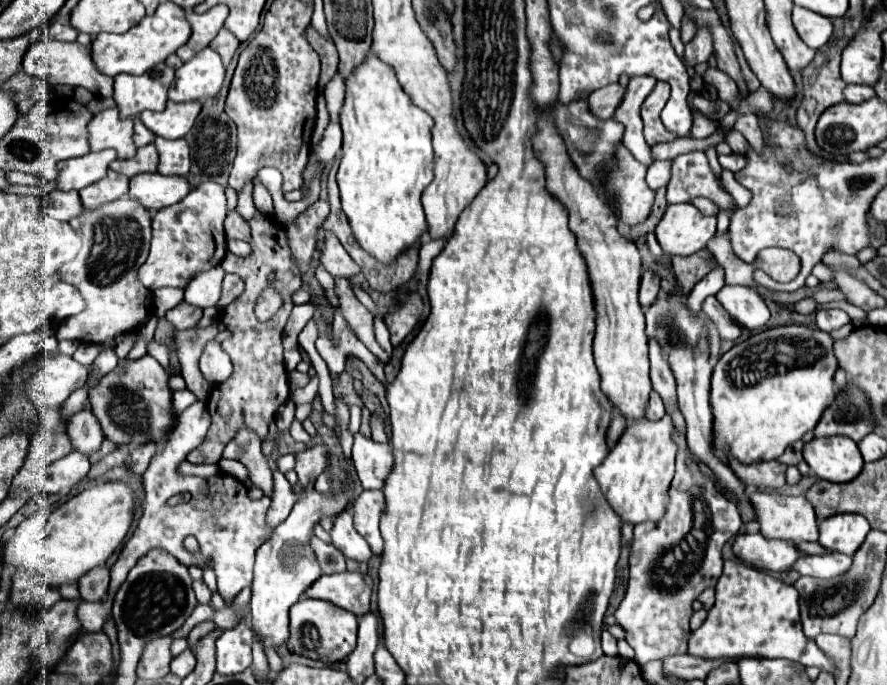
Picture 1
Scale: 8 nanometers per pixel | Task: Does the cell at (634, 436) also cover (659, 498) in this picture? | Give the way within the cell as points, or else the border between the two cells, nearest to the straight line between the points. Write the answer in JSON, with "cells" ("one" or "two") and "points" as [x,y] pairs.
{"cells":"one","points":[[637,468],[656,478]]}

